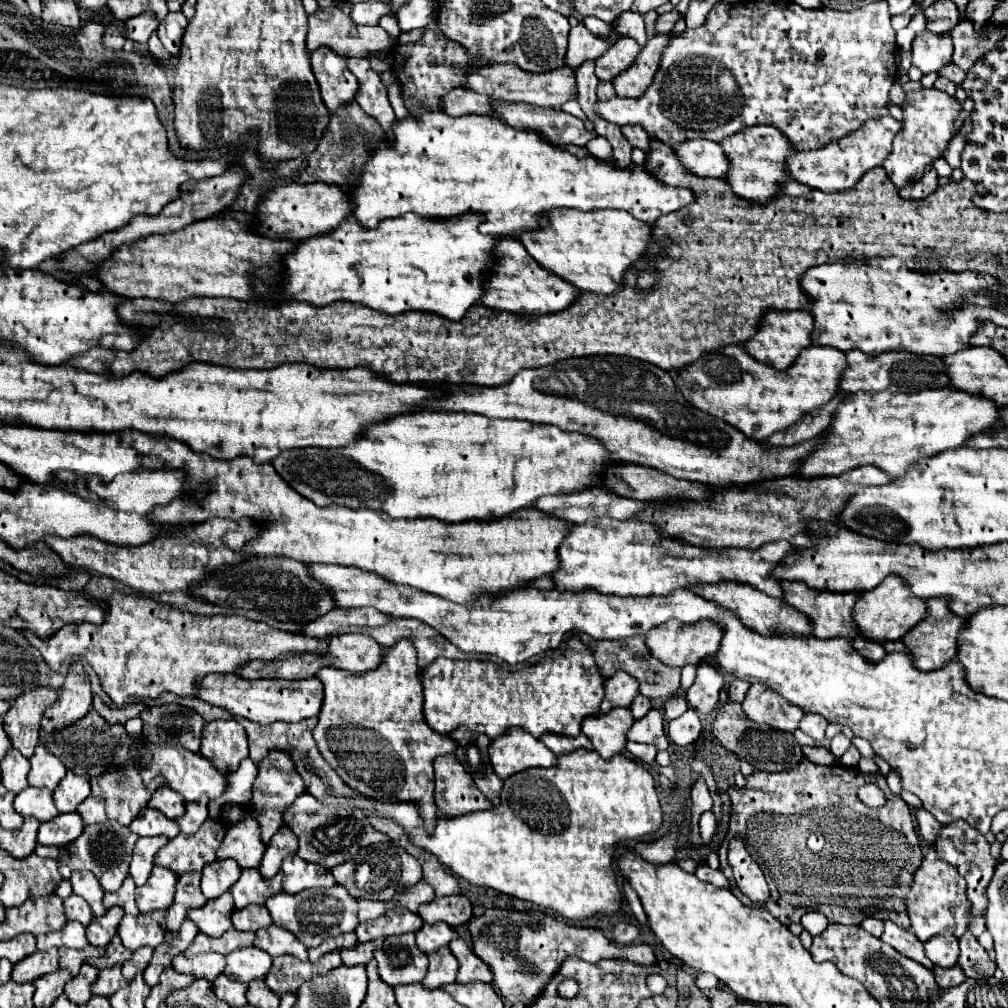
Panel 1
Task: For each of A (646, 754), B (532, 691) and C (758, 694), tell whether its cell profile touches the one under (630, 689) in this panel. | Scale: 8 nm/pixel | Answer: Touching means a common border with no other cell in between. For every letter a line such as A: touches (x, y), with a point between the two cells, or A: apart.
A: apart
B: touches (603, 696)
C: apart

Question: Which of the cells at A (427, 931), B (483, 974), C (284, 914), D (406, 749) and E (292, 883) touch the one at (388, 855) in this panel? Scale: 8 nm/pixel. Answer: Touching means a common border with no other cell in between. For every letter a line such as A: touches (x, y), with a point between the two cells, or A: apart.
A: apart
B: apart
C: touches (348, 891)
D: apart
E: touches (333, 876)

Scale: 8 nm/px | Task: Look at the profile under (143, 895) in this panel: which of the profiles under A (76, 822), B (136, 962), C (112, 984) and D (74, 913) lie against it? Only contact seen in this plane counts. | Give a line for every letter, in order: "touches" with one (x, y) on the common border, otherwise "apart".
A: apart
B: apart
C: apart
D: apart

